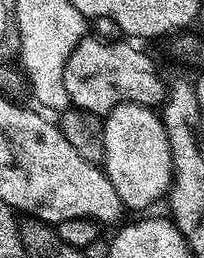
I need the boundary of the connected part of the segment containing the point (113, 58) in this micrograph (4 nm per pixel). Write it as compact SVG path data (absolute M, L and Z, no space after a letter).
M84 37L73 53L69 53L69 61L65 61L63 84L70 106L103 117L122 103L155 109L166 100L168 84L163 84L154 61L145 52L127 43L106 43L103 39L91 38Z

